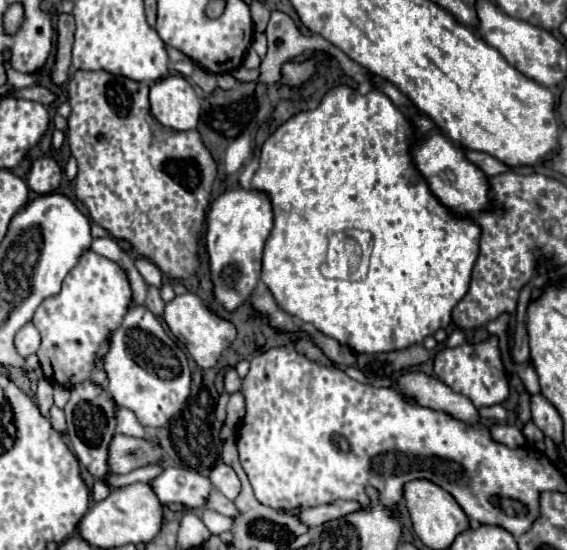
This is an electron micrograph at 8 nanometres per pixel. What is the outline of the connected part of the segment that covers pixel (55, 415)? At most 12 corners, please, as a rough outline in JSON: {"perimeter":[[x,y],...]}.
{"perimeter":[[50,407],[50,423],[56,433],[66,433],[64,411]]}

